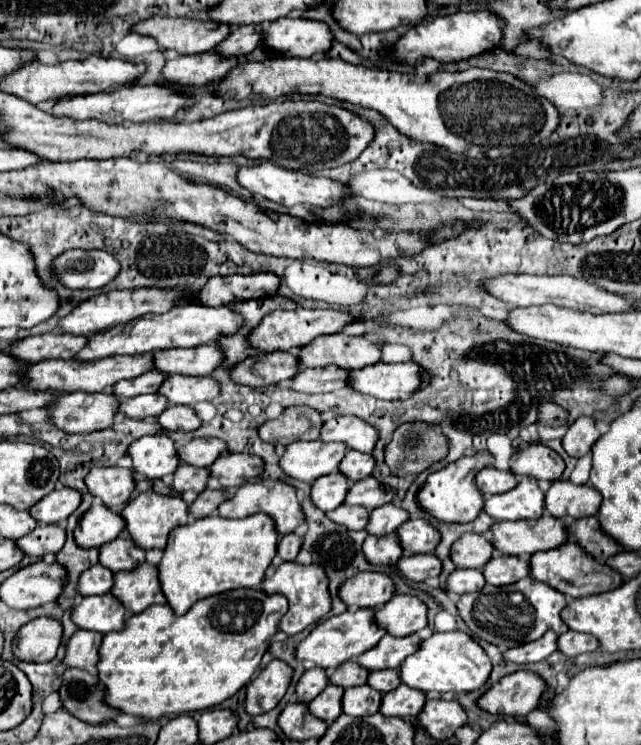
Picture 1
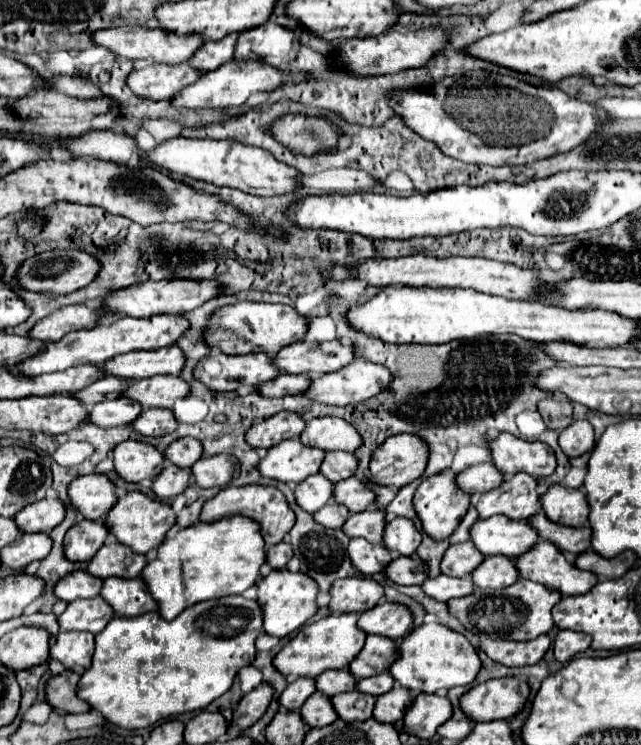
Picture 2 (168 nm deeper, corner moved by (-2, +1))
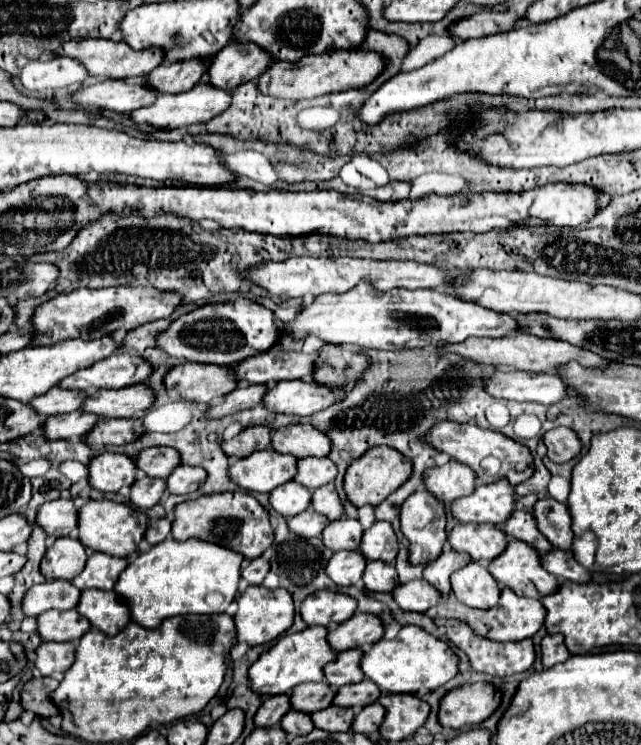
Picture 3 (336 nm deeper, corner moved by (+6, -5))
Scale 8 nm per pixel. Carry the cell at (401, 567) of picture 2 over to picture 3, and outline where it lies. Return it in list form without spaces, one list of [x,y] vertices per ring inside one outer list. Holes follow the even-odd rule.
[[[368,561],[366,571],[364,571],[364,583],[368,591],[382,591],[382,593],[392,593],[398,585],[398,573],[394,565],[384,563],[384,561]]]

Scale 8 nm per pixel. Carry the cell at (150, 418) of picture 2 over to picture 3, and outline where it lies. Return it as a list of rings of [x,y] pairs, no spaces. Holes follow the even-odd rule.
[[[106,419],[86,435],[86,443],[94,447],[126,445],[140,439],[146,433],[142,419]]]

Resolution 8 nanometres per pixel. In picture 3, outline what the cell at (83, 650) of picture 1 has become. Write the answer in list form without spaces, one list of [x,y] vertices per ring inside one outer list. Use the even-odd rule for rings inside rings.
[[[42,643],[36,649],[36,667],[42,675],[48,677],[62,677],[54,673],[66,673],[74,659],[76,659],[76,645],[74,643]]]

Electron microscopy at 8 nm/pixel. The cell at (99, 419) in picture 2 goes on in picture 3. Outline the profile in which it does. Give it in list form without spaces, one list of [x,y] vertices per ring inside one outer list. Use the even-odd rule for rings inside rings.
[[[78,409],[58,417],[48,417],[44,433],[50,439],[72,439],[72,437],[82,439],[86,437],[86,433],[90,433],[90,429],[94,429],[98,421],[104,421],[104,417],[94,417],[94,413]]]

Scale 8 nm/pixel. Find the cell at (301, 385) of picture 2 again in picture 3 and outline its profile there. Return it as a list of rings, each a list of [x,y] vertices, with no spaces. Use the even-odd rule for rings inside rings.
[[[244,385],[244,387],[238,387],[232,393],[228,393],[226,403],[216,405],[208,413],[208,417],[222,417],[222,415],[232,415],[232,413],[238,413],[238,411],[244,411],[244,409],[252,409],[258,403],[264,403],[264,397],[266,397],[268,389],[270,389],[268,385]]]

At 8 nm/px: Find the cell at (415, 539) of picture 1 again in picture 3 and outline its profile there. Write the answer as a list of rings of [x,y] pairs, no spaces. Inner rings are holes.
[[[376,521],[370,529],[366,529],[360,553],[368,561],[382,559],[386,563],[394,563],[398,555],[398,539],[392,525],[386,521]]]

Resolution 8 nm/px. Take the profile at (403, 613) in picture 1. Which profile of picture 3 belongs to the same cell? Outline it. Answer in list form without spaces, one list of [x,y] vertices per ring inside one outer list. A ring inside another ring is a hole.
[[[354,613],[348,621],[340,623],[338,629],[330,631],[330,645],[336,651],[346,651],[352,647],[368,649],[384,637],[384,623],[372,613]]]

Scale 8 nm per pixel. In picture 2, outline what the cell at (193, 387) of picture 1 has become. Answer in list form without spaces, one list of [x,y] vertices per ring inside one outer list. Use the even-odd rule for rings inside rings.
[[[156,375],[150,379],[132,381],[122,397],[140,403],[142,407],[172,407],[176,399],[188,395],[188,383],[172,375]]]

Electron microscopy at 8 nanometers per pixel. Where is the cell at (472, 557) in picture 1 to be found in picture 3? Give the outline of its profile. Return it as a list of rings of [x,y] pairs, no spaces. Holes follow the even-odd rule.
[[[446,547],[444,553],[426,565],[424,579],[432,583],[436,589],[440,589],[442,595],[448,595],[450,591],[450,575],[470,563],[470,555],[458,553],[452,547]]]

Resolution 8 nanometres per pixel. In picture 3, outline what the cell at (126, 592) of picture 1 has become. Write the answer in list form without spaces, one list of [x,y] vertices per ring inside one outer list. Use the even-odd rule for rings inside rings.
[[[86,589],[82,591],[76,609],[106,635],[120,633],[132,619],[128,605],[116,595],[116,591],[106,593],[102,589]]]

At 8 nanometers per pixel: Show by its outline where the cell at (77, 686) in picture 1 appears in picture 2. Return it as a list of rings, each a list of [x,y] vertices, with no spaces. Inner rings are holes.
[[[62,671],[54,677],[48,679],[46,683],[46,701],[64,713],[86,713],[90,711],[88,703],[76,697],[76,685],[78,685],[80,675],[74,671]]]

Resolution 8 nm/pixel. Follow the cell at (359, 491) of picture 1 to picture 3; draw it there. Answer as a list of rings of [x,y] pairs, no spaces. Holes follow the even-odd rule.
[[[326,483],[312,491],[312,507],[332,521],[344,515],[344,505],[334,489],[334,483]]]

